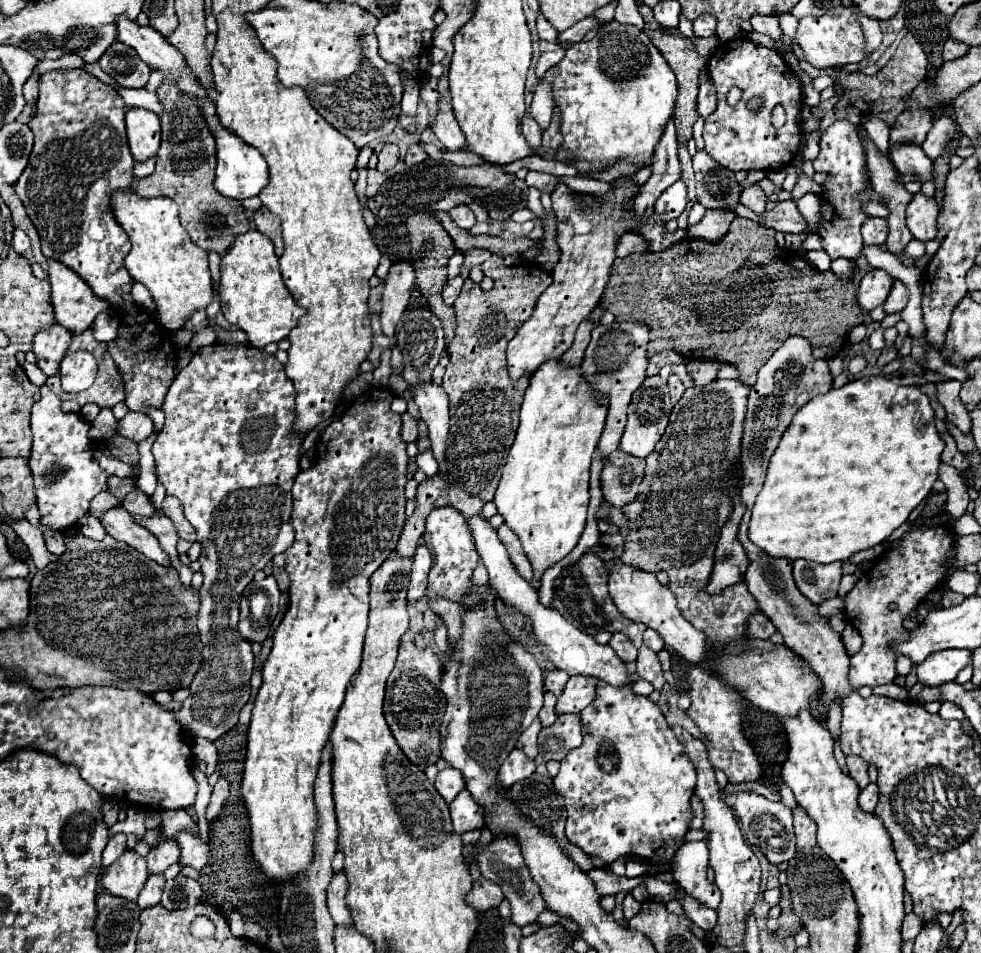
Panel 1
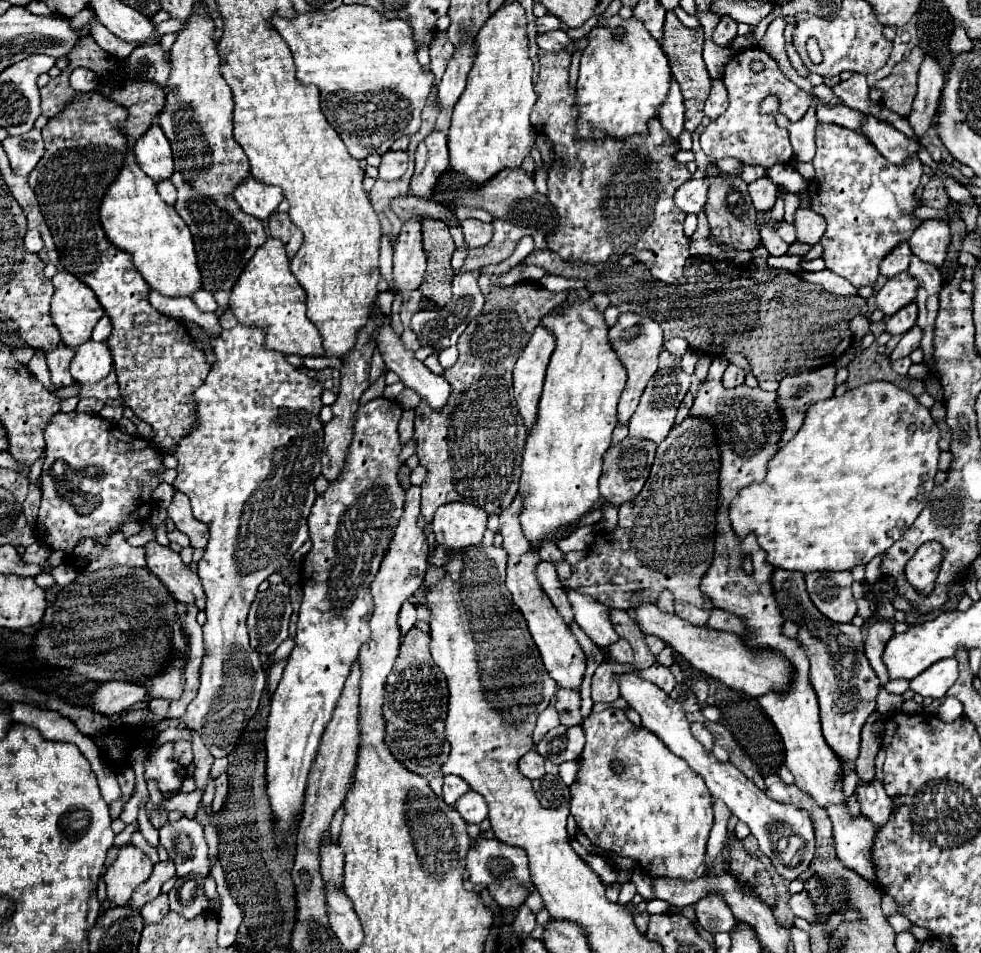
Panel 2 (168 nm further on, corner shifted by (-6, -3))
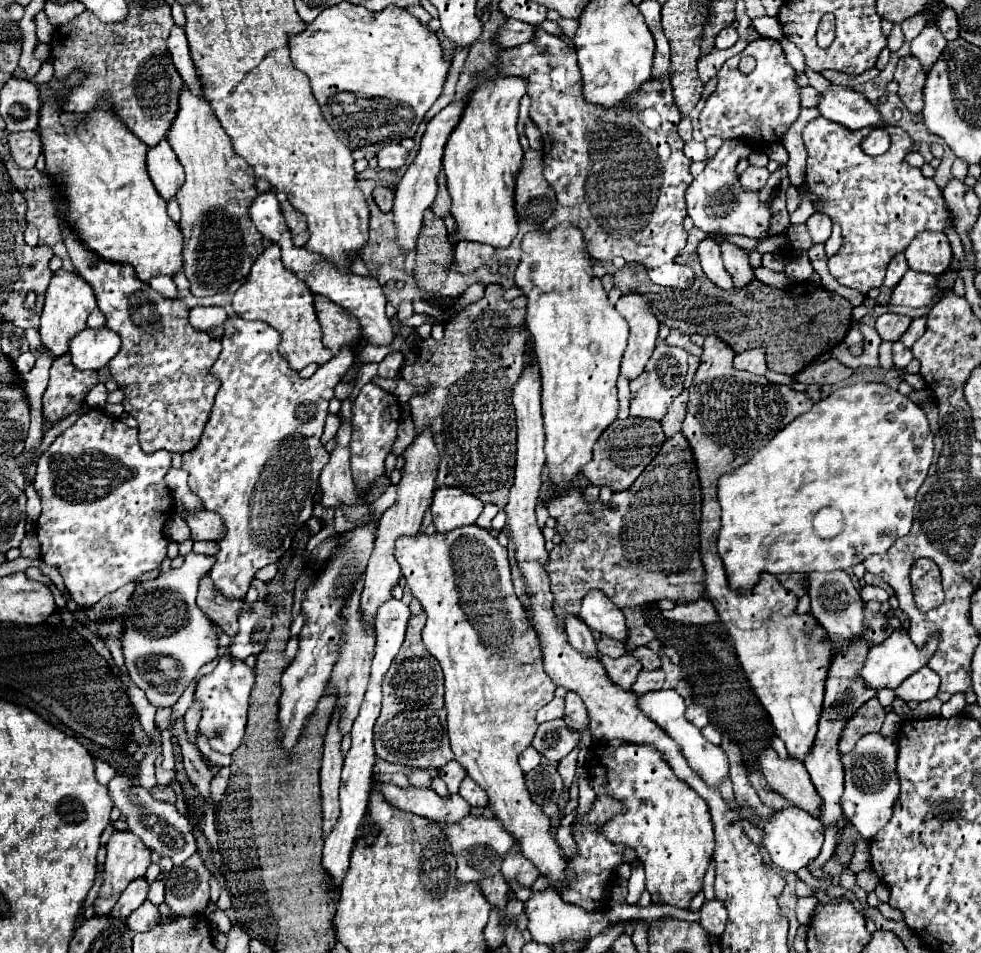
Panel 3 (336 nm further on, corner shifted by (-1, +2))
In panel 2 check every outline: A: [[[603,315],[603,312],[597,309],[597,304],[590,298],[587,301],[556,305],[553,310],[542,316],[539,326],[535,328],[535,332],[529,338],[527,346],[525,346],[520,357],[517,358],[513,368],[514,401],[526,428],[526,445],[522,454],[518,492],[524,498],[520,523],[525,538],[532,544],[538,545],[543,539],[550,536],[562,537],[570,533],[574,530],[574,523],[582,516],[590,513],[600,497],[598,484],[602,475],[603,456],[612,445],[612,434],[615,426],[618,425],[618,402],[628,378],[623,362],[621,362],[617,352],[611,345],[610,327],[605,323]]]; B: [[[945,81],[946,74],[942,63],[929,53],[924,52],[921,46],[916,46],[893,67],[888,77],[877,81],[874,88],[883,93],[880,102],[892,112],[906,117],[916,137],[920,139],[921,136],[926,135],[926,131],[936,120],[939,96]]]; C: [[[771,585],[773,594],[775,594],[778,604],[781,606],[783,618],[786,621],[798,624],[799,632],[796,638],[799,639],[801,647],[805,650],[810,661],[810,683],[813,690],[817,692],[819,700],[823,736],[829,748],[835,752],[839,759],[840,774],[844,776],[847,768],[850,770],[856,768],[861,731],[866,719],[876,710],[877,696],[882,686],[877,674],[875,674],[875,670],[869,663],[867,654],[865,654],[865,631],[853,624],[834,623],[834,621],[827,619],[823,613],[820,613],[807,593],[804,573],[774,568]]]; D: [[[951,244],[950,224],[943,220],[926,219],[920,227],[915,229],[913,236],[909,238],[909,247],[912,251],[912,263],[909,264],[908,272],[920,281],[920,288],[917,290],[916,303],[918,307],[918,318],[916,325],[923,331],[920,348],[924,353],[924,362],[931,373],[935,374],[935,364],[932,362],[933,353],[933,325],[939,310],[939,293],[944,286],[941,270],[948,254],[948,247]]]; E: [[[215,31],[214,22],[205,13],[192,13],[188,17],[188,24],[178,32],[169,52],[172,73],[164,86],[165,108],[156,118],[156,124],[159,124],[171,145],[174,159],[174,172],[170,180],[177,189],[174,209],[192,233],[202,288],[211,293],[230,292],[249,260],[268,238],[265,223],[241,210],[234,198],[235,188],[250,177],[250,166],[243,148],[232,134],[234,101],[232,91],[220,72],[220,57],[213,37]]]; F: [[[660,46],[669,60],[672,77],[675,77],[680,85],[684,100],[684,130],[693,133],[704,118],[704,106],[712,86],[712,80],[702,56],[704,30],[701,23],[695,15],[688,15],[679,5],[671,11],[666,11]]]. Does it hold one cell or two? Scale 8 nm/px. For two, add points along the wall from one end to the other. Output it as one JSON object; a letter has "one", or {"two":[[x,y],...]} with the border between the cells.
{"A":{"two":[[540,324],[553,335],[554,347],[545,370],[537,417],[526,436]]},"B":{"two":[[924,52],[918,68],[916,93],[907,117]]},"C":"one","D":{"two":[[912,256],[915,255],[920,260],[939,268]]},"E":"one","F":{"two":[[673,10],[686,26],[690,28],[701,27]]}}

